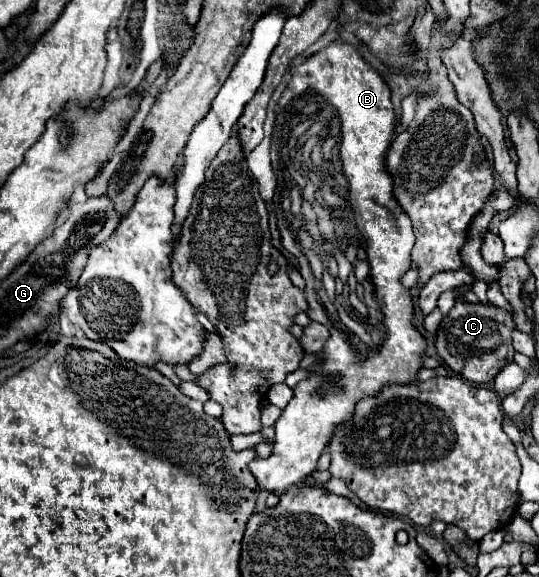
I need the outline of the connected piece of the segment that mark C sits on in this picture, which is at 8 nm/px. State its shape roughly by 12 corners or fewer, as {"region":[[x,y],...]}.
{"region":[[464,301],[438,327],[436,351],[470,383],[514,357],[506,309]]}

